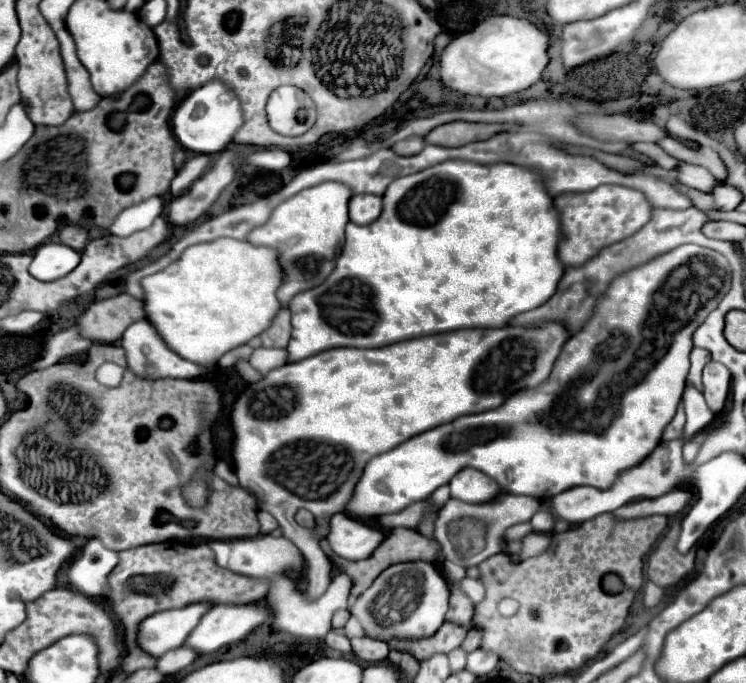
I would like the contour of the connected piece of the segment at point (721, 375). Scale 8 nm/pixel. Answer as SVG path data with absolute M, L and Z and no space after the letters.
M709 362L703 368L703 396L713 412L721 412L729 392L729 370L719 362Z

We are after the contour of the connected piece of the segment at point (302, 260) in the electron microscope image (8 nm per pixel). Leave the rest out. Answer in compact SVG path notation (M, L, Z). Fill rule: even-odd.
M323 182L315 188L301 190L295 194L295 198L289 198L287 202L279 204L269 222L265 226L255 228L249 234L249 242L257 246L271 246L279 250L281 266L285 270L285 282L279 288L279 300L283 306L289 306L289 300L309 290L311 286L317 286L321 280L325 280L333 266L335 266L335 254L337 246L345 238L345 226L349 222L349 198L353 196L353 190L341 182Z

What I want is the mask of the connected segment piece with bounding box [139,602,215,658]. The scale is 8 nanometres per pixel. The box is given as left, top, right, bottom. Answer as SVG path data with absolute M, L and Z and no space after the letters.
M197 602L179 610L153 614L139 628L139 646L143 646L143 650L153 654L155 658L163 656L167 650L179 648L213 606L213 602Z

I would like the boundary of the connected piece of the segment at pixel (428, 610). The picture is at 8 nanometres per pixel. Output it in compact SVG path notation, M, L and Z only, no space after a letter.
M411 562L395 564L379 580L365 590L363 596L355 602L351 614L363 624L365 636L375 640L385 638L423 638L435 634L435 630L445 622L449 602L449 582L433 562Z

